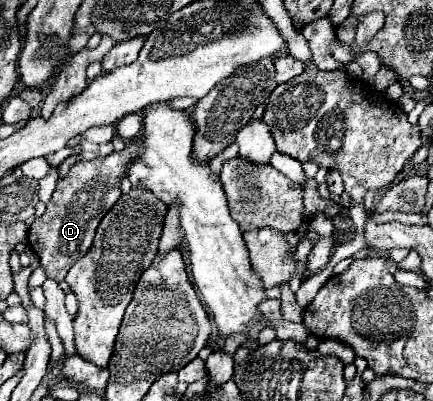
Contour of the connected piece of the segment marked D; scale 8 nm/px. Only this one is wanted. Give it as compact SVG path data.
M130 139L126 141L124 151L114 151L108 157L96 157L92 161L78 161L72 165L68 177L58 181L56 191L46 203L46 213L34 219L28 231L28 243L44 265L48 279L58 283L64 281L72 263L90 249L96 227L122 195L120 179L128 173L130 163L138 157L140 145L140 139Z

